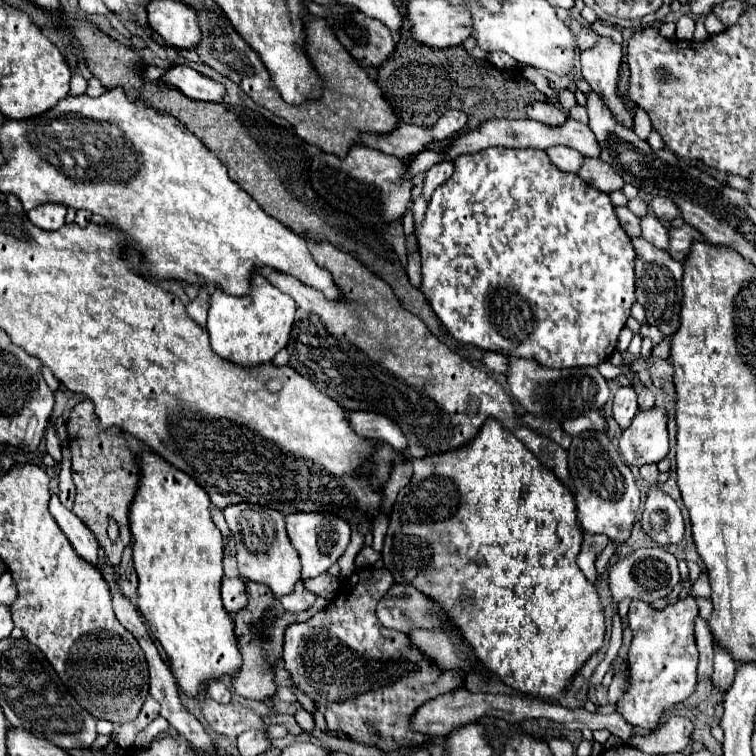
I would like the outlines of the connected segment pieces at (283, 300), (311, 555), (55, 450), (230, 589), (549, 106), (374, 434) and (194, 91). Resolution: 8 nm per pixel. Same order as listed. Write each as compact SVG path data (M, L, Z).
M261 275L253 277L253 289L249 289L249 297L233 297L223 289L213 289L207 319L211 347L219 357L233 361L235 365L241 365L245 369L265 365L287 345L293 315L295 301L273 287Z
M291 513L289 517L285 517L285 527L287 527L287 535L291 539L291 543L295 545L295 549L301 555L301 563L303 563L303 579L309 577L317 577L321 573L325 573L347 549L349 545L349 523L333 513Z
M49 427L49 431L47 431L47 453L53 457L56 464L61 463L61 439L59 439L55 427Z
M223 577L221 583L221 597L223 597L223 607L229 615L235 615L247 605L247 593L245 593L245 579L241 577Z
M535 101L535 103L529 103L525 107L525 113L529 119L535 119L535 121L541 121L545 125L563 125L567 115L553 103L549 101Z
M353 411L349 415L349 425L357 435L361 435L365 439L373 439L373 441L385 441L395 451L403 451L407 447L407 441L405 441L405 435L401 433L401 429L379 413Z
M173 65L167 75L161 77L163 83L177 87L183 95L195 101L215 101L221 103L225 97L225 87L219 81L213 81L199 71L185 67L185 65Z

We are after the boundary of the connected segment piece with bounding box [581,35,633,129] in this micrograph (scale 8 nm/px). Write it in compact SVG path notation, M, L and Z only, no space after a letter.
M597 37L597 45L593 49L587 49L581 53L581 65L583 65L583 79L593 87L595 93L601 95L601 99L609 105L609 109L615 113L615 117L633 129L633 117L625 109L625 101L617 97L617 77L619 77L619 65L621 65L621 45L615 43L611 37Z

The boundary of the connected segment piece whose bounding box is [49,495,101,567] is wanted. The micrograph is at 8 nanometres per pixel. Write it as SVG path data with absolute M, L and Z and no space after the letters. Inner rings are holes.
M51 495L49 501L49 511L53 515L53 519L57 521L57 525L61 527L61 531L67 535L69 543L73 545L75 553L79 557L83 557L87 563L101 567L101 557L99 557L99 543L95 539L95 535L87 529L87 525L73 513L69 511L57 495Z

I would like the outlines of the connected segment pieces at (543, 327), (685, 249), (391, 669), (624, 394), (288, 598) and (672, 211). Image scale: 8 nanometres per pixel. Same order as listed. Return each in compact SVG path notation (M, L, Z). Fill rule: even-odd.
M489 147L473 155L459 155L455 161L455 171L439 189L435 189L425 221L419 229L419 251L421 251L421 273L423 273L423 295L433 307L435 315L447 327L447 331L463 343L475 347L497 351L507 357L535 359L545 367L569 369L569 367L597 367L607 361L617 347L619 331L625 327L631 305L635 303L635 251L629 237L621 229L615 209L607 193L593 189L581 181L575 173L559 171L541 149L507 149L507 147Z
M687 223L683 227L679 227L679 229L677 227L669 227L669 249L667 249L667 253L675 261L681 261L683 263L685 255L689 253L689 247L691 247L691 241L693 239L703 241L705 237L699 231L695 231L693 227L689 227Z
M367 567L365 571L355 571L349 577L349 585L341 583L341 589L323 611L303 623L291 623L285 629L287 641L283 645L283 661L287 671L291 673L293 683L319 707L319 711L325 715L329 731L345 733L351 739L357 739L365 745L375 745L383 751L395 751L397 747L409 745L411 741L421 745L427 737L409 729L409 717L427 699L455 691L461 685L457 673L437 669L425 655L419 653L419 649L413 649L405 633L387 629L379 623L375 605L381 601L391 585L393 577L385 567L381 567L381 571L373 567ZM369 725L373 725L381 733L381 741L377 741L377 737L369 733Z
M621 387L613 397L613 419L621 429L627 429L637 415L637 395L633 387Z
M301 581L295 585L293 593L289 593L289 595L285 595L285 597L281 599L281 605L283 605L283 609L285 609L287 613L307 611L307 609L313 607L313 603L315 603L315 595L313 595L311 591L307 591L307 589L301 585Z
M653 197L651 199L651 209L653 209L653 213L659 217L659 219L675 219L677 215L681 215L679 213L679 209L677 209L677 205L673 203L673 201L669 201L667 197Z

